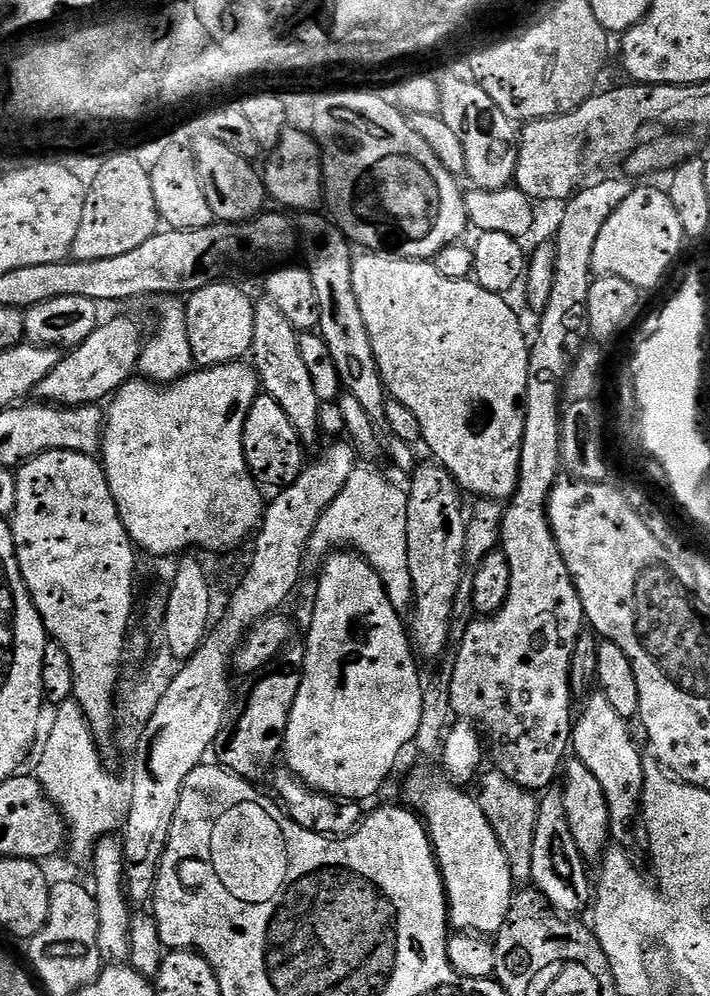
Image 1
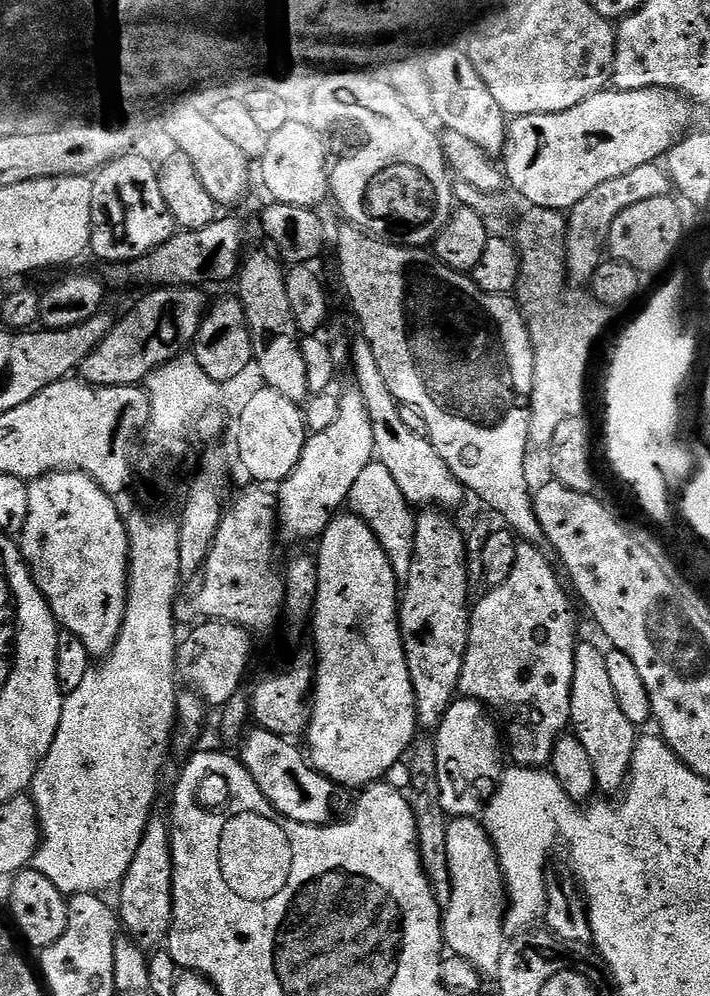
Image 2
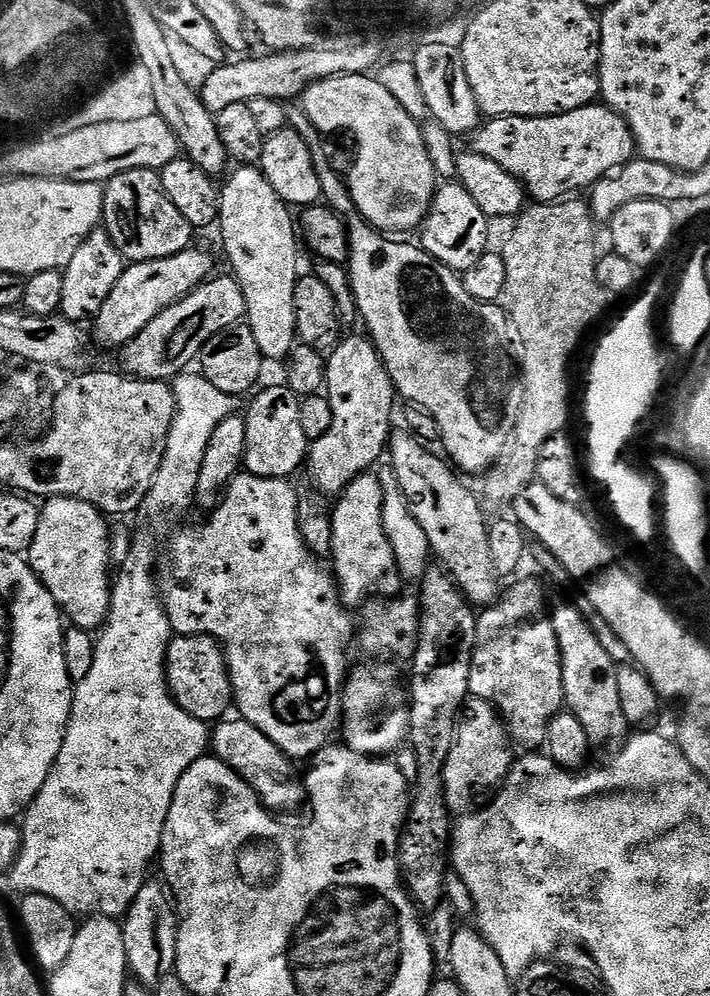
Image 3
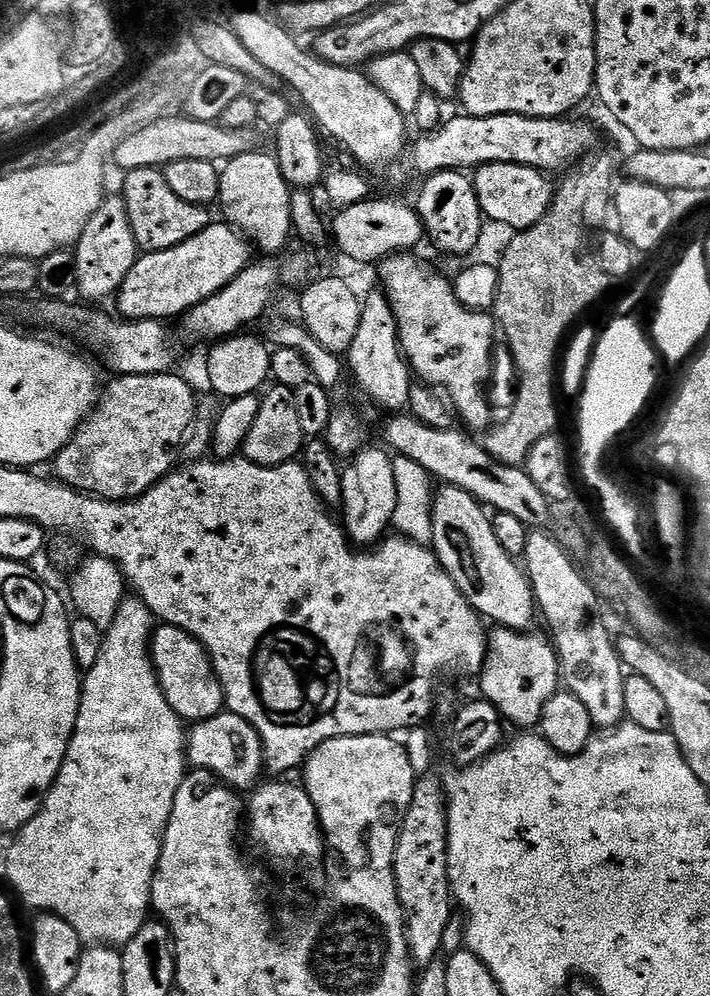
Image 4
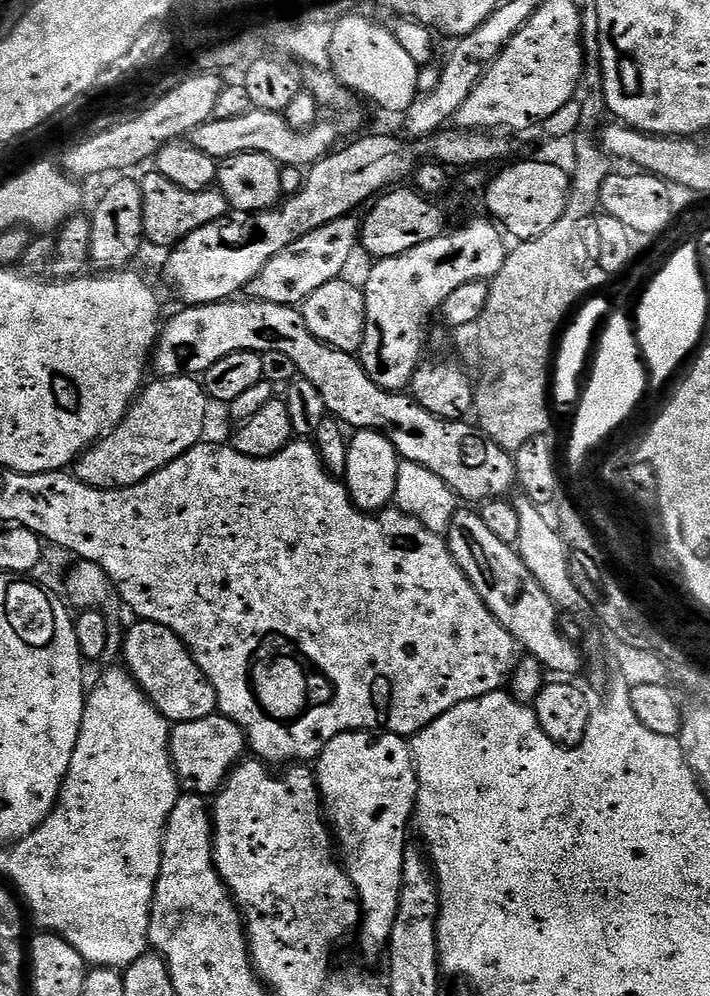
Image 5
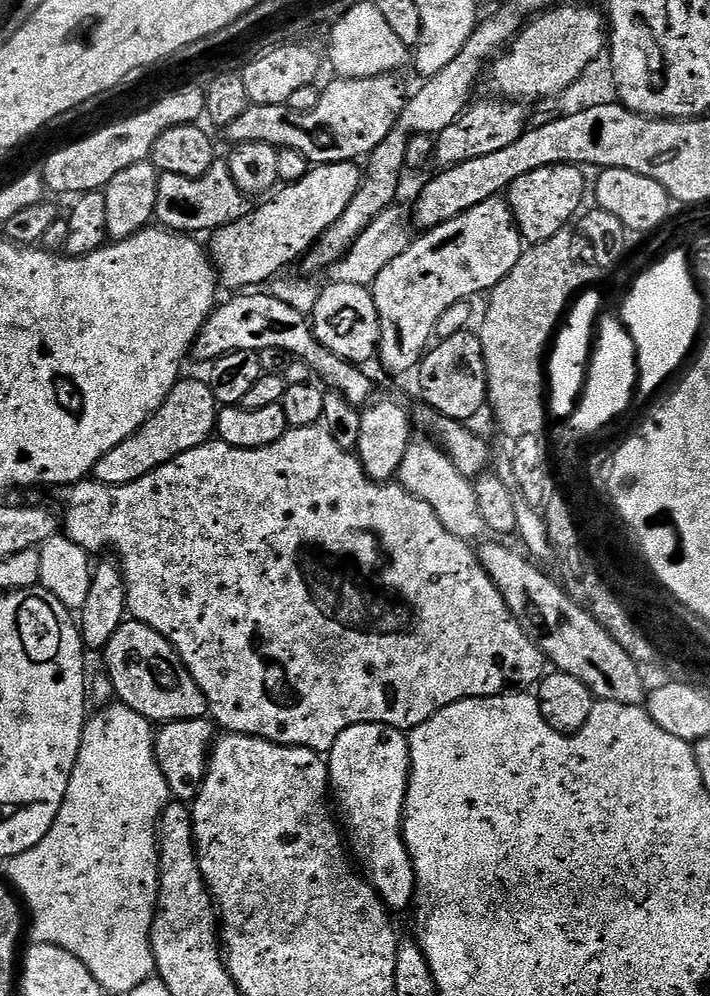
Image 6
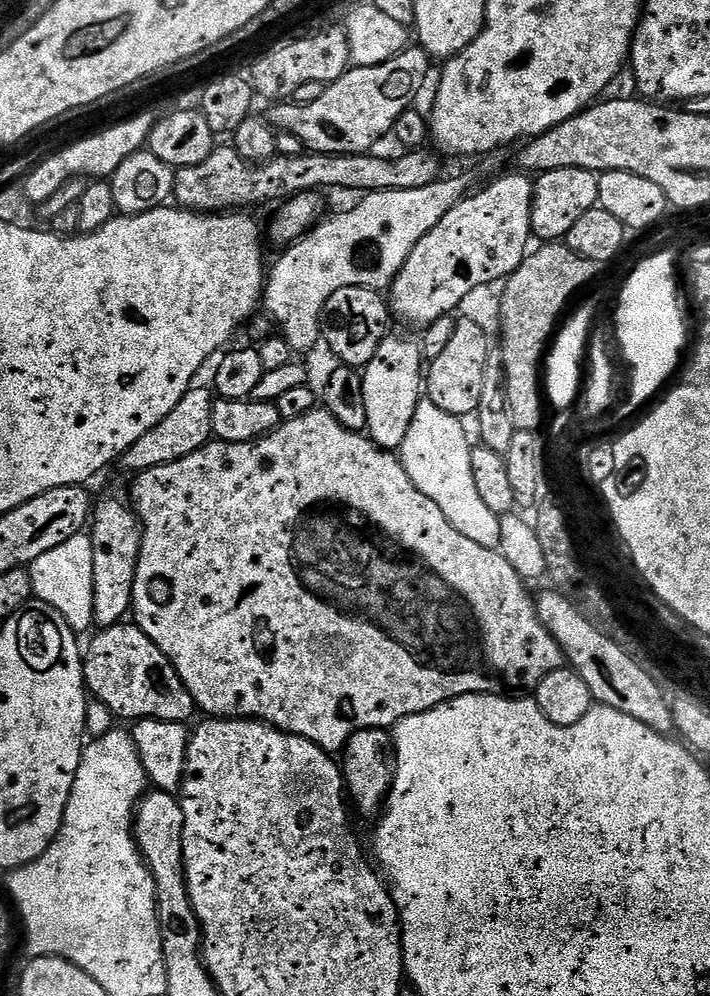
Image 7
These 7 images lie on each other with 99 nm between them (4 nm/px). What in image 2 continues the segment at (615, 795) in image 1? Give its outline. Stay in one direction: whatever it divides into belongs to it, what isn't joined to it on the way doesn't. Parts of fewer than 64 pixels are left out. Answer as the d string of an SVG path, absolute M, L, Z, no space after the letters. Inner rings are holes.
M577 643L570 710L571 731L578 738L578 742L582 742L590 763L594 765L597 789L601 793L619 793L627 785L628 774L632 770L638 728L630 722L630 718L626 718L626 714L622 714L622 709L618 706L618 697L614 695L614 686L610 683L610 673L606 671L604 652L592 644Z

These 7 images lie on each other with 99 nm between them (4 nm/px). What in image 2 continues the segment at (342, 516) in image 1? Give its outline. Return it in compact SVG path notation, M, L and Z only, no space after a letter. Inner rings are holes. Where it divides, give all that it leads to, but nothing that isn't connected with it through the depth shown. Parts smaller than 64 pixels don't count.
M373 463L362 470L358 482L354 482L354 490L350 490L348 504L355 515L361 516L368 523L370 530L378 538L382 550L386 550L386 558L390 558L390 566L394 566L397 581L407 581L410 574L410 562L414 558L414 530L416 516L413 505L398 490L398 485L386 470L386 466Z

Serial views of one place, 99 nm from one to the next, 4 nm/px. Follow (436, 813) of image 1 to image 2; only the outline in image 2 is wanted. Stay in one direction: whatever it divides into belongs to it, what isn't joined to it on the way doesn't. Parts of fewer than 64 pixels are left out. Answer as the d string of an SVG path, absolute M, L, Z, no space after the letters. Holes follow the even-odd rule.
M475 817L455 818L449 821L447 828L447 856L451 900L442 912L447 951L466 958L479 970L481 977L495 977L506 947L504 917L508 904L507 887L496 848L487 829Z

